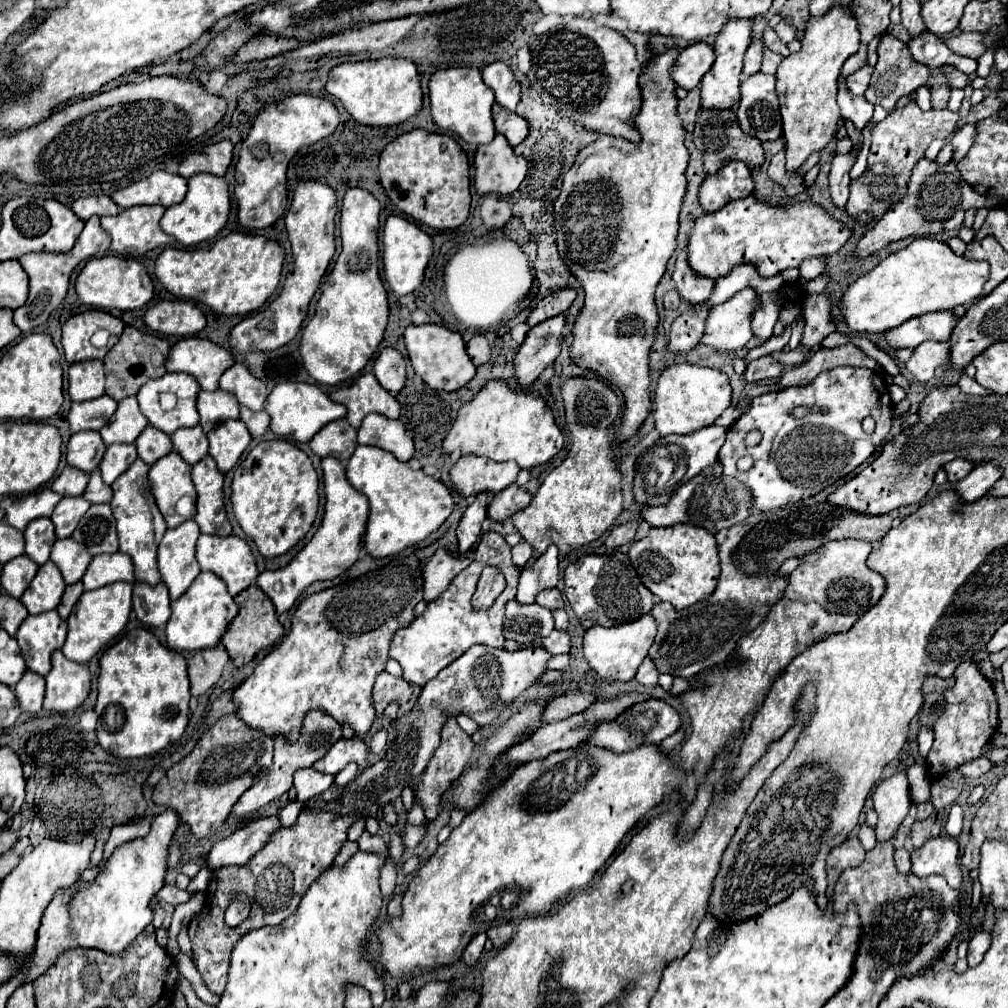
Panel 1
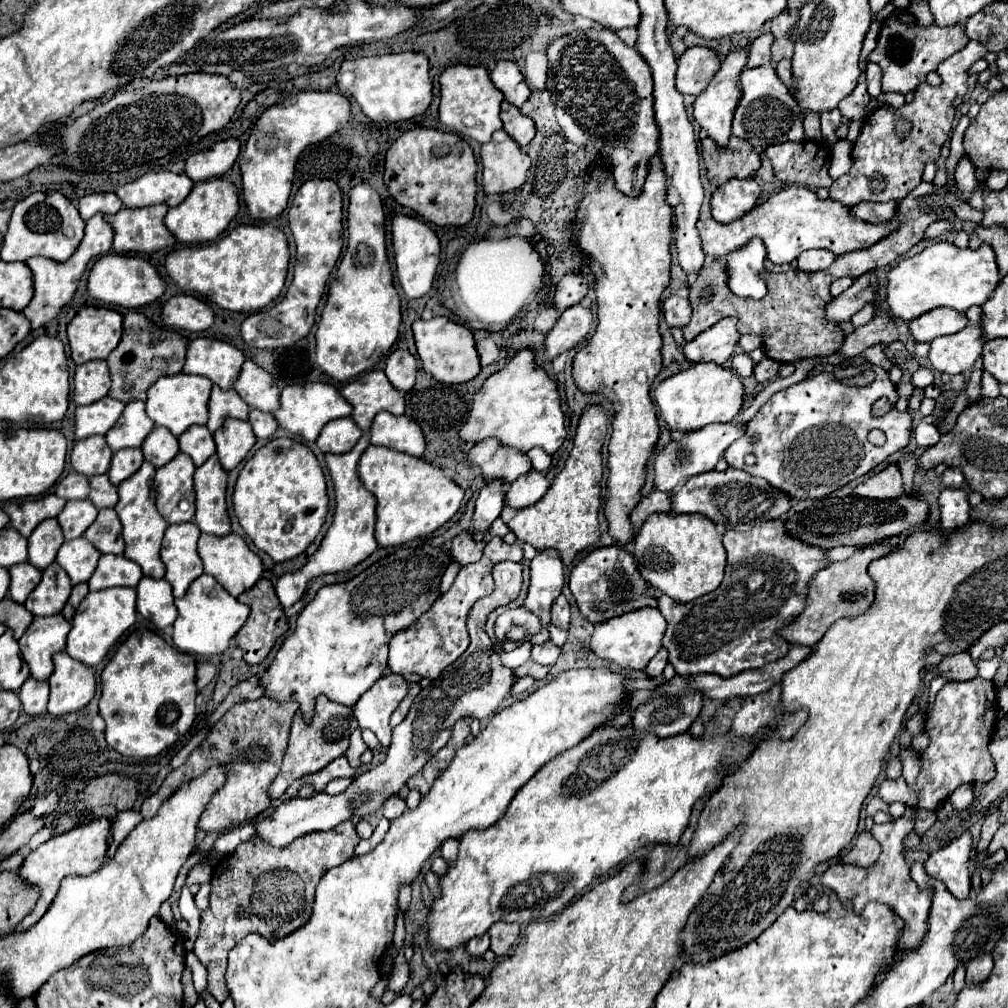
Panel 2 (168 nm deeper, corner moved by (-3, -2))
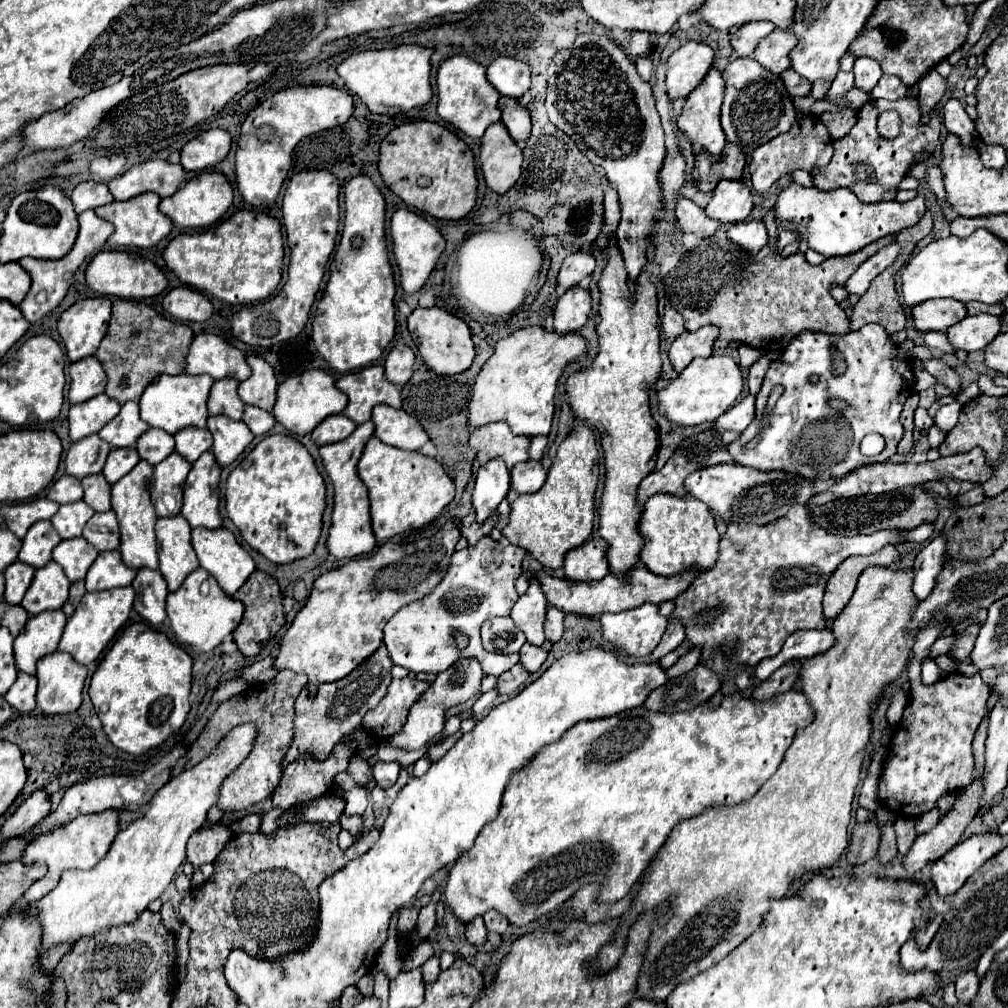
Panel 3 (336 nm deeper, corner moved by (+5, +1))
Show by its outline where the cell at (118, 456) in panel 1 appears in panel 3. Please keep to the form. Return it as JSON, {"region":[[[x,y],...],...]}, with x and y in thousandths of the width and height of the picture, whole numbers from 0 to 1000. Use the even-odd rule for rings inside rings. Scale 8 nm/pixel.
{"region":[[[111,444],[105,456],[105,462],[101,470],[109,480],[117,478],[121,472],[125,472],[135,460],[137,460],[137,450],[133,444]]]}

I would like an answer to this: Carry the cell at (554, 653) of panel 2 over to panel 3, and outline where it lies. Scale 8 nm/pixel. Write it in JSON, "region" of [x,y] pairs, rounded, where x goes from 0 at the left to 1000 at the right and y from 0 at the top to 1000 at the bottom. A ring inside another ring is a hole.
{"region":[[[520,639],[518,643],[516,643],[516,659],[520,661],[520,665],[522,667],[532,667],[536,661],[538,661],[538,657],[542,655],[542,645],[538,645],[536,641],[528,641],[528,639]]]}

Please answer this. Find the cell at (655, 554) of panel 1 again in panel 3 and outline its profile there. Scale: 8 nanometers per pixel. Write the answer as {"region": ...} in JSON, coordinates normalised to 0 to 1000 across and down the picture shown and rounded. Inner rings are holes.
{"region":[[[651,490],[643,494],[635,514],[635,530],[639,532],[635,556],[641,560],[643,565],[655,571],[669,571],[687,562],[702,565],[712,556],[714,530],[710,526],[708,512],[698,498],[687,492],[669,494],[663,490]]]}

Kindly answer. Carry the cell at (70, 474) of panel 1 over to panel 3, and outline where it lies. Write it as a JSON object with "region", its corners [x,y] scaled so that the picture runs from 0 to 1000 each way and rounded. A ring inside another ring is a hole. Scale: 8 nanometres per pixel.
{"region":[[[62,472],[60,476],[56,476],[52,480],[52,484],[48,486],[48,494],[58,498],[58,500],[71,500],[77,498],[81,494],[81,482],[77,474],[71,472]]]}

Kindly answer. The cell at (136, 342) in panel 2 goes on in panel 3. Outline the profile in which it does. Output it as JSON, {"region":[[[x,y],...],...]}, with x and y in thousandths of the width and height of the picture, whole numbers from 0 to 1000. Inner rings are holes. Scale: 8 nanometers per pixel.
{"region":[[[113,298],[111,302],[111,315],[107,319],[107,329],[103,333],[103,337],[99,339],[99,345],[95,347],[95,355],[99,357],[105,373],[107,373],[107,381],[105,381],[105,391],[109,395],[113,395],[117,401],[123,399],[137,399],[143,385],[157,375],[159,371],[181,371],[183,369],[183,361],[185,361],[185,351],[188,345],[188,339],[192,335],[190,325],[185,321],[175,321],[167,315],[163,315],[161,312],[157,312],[153,306],[149,306],[143,300],[135,300],[135,298]]]}

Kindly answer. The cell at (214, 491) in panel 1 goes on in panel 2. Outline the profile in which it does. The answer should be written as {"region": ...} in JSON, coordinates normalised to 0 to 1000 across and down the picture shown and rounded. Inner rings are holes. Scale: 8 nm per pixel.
{"region":[[[210,451],[202,461],[192,469],[194,485],[194,521],[200,529],[226,531],[228,513],[224,505],[224,469],[216,457],[216,451]]]}

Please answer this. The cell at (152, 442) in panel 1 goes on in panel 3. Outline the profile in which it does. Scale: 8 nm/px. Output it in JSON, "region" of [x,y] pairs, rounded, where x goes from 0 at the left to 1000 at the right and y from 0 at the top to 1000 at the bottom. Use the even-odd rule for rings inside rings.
{"region":[[[147,425],[135,438],[137,452],[151,462],[161,458],[165,452],[173,448],[173,433],[159,427],[159,425]]]}

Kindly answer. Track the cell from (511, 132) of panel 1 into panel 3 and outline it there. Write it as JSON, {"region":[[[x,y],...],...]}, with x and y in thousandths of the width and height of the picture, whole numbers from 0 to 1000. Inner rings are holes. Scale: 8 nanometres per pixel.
{"region":[[[498,95],[494,105],[498,111],[498,121],[504,127],[508,139],[512,139],[512,141],[524,139],[526,127],[528,127],[524,109],[520,105],[516,105],[516,101],[512,97],[504,97],[504,95]]]}

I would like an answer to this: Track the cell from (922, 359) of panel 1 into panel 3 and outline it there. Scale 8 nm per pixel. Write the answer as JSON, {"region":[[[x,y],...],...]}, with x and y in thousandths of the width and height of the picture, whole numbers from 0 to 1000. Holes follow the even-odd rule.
{"region":[[[968,312],[968,313],[958,313],[954,319],[940,325],[938,333],[948,347],[966,349],[978,345],[992,331],[992,325],[994,319],[990,313]]]}

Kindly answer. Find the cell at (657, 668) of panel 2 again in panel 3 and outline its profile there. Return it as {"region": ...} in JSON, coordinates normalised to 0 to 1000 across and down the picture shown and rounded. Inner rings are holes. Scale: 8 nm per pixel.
{"region":[[[669,615],[663,619],[653,643],[649,643],[649,647],[645,649],[647,657],[653,657],[657,651],[661,651],[663,647],[667,647],[671,641],[675,641],[675,637],[679,635],[679,621],[675,619],[675,615]]]}

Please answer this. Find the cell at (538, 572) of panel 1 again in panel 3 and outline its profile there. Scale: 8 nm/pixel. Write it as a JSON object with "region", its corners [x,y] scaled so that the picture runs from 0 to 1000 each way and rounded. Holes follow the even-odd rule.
{"region":[[[528,575],[524,581],[524,587],[516,591],[516,595],[508,603],[508,615],[512,623],[516,623],[522,629],[522,635],[530,641],[536,641],[540,637],[540,611],[542,611],[542,591],[534,579],[534,575]]]}

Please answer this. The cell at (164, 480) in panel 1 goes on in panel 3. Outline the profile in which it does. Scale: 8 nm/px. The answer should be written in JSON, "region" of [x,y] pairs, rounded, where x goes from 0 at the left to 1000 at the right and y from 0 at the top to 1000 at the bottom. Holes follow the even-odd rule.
{"region":[[[171,448],[165,456],[153,462],[153,472],[151,472],[151,498],[155,504],[157,512],[167,512],[167,506],[161,498],[161,490],[171,488],[175,494],[181,492],[181,482],[183,476],[188,468],[188,458],[183,456],[179,450]]]}

